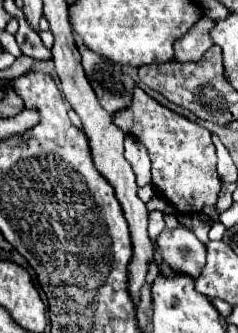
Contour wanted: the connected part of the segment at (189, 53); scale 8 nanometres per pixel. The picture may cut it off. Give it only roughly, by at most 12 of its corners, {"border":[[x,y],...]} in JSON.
{"border":[[202,17],[176,41],[176,61],[196,61],[214,43],[212,19]]}

